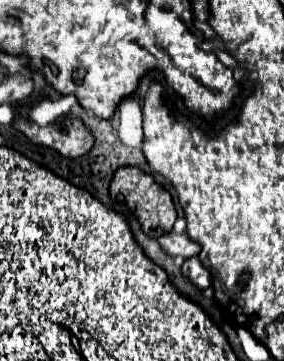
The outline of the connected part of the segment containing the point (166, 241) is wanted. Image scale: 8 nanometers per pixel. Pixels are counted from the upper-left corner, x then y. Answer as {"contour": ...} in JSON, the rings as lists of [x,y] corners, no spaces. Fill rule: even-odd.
{"contour":[[[170,232],[170,234],[166,234],[166,236],[160,236],[160,238],[158,238],[158,244],[160,244],[162,250],[164,250],[168,256],[172,256],[172,258],[180,256],[180,258],[186,260],[186,258],[198,256],[198,252],[200,252],[200,244],[192,242],[186,234],[176,234],[176,232]]]}

